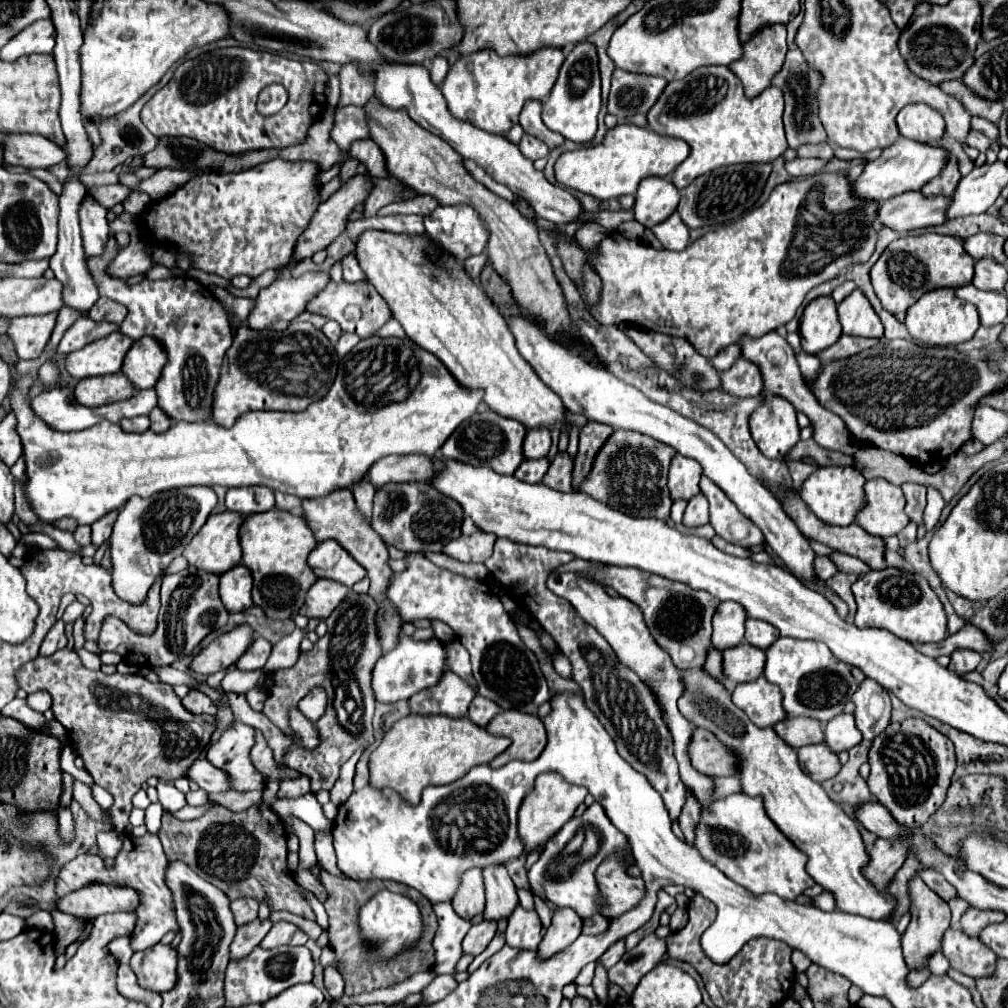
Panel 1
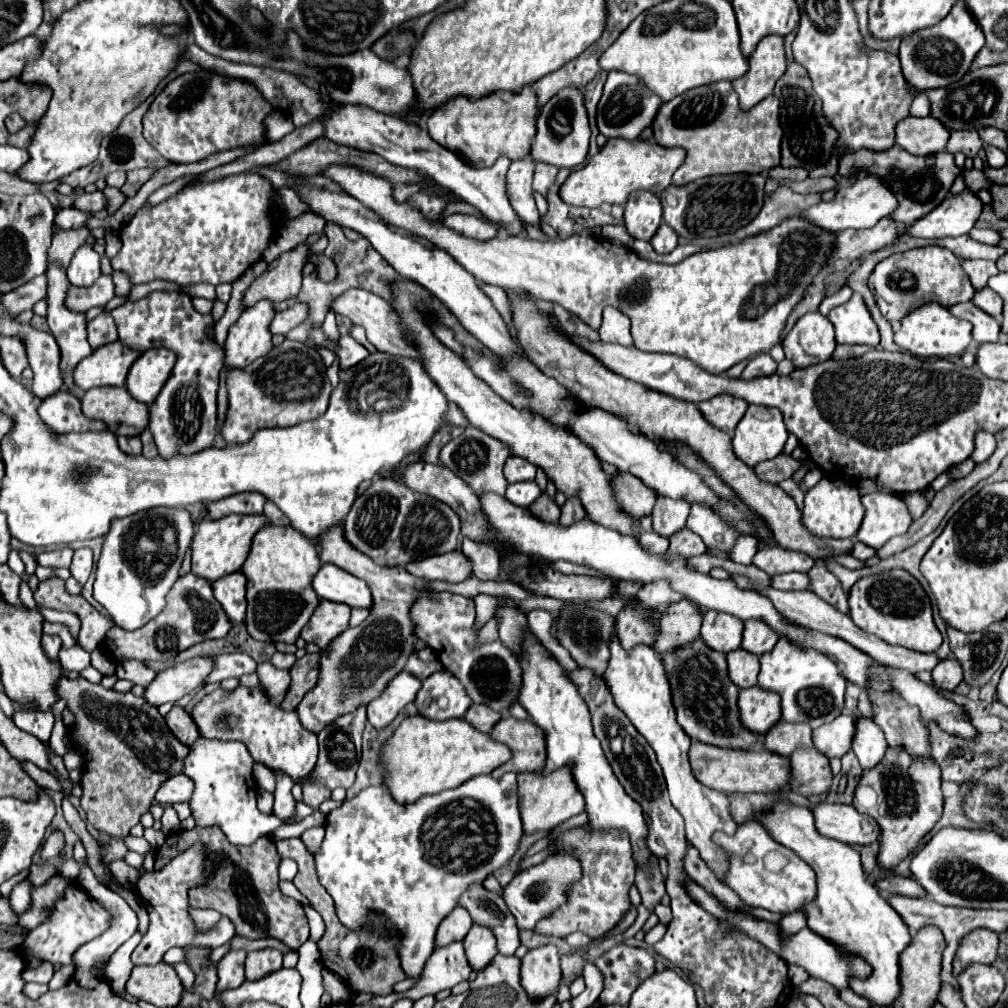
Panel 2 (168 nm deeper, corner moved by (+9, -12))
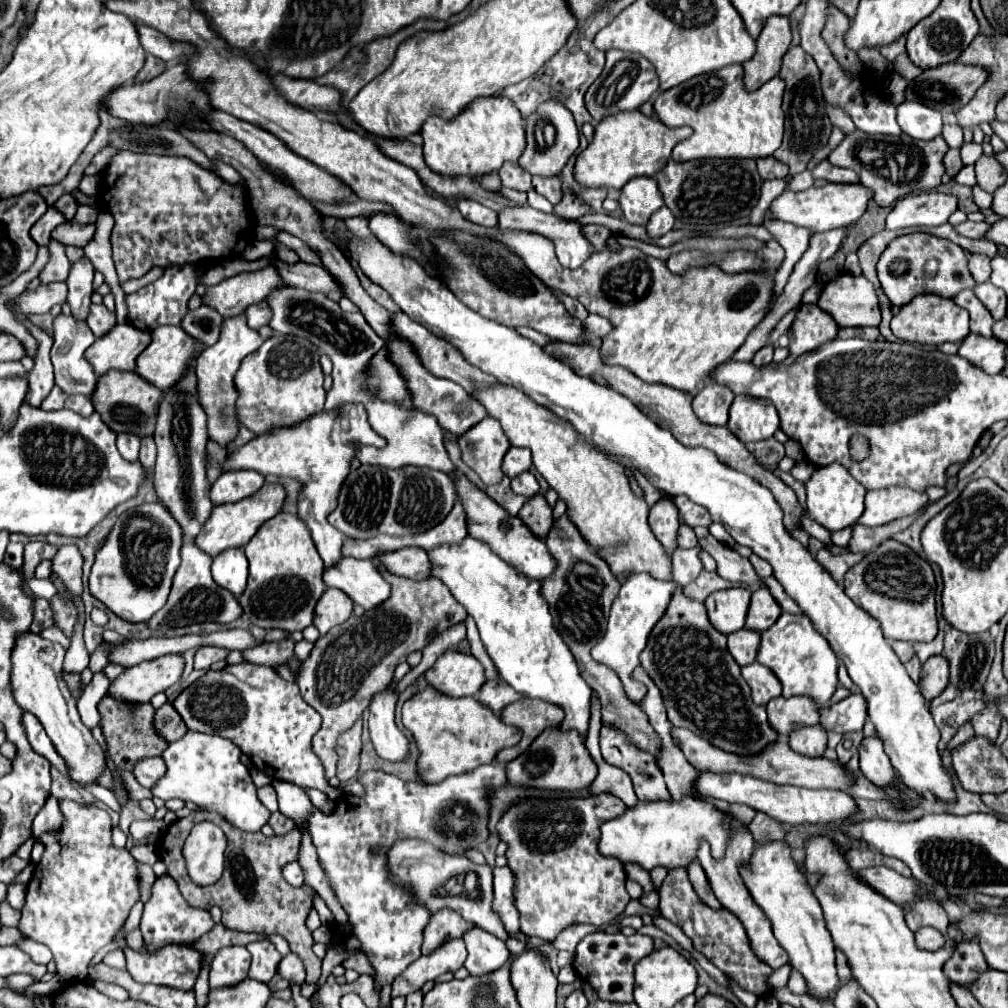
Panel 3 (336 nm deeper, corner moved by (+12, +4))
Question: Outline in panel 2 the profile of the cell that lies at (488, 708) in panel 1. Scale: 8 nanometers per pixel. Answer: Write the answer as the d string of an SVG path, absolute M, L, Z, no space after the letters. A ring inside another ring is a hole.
M472 704L464 716L470 724L474 724L474 728L478 728L480 732L490 732L494 728L494 724L502 718L500 712L494 712L492 708L488 708L486 704Z

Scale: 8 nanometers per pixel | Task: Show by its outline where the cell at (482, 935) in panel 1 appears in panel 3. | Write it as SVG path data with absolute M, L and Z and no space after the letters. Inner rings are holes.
M447 940L437 946L431 954L417 958L397 980L393 980L391 996L407 996L419 990L427 980L435 980L445 972L457 972L467 958L463 940Z

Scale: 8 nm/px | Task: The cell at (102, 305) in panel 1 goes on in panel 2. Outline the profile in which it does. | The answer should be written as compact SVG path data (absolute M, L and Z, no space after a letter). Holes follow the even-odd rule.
M100 314L92 322L88 322L88 342L94 350L114 340L118 340L118 332L110 314Z

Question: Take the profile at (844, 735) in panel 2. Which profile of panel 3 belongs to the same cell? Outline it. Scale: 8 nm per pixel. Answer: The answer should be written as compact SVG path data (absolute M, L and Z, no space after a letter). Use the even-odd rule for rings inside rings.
M849 694L845 700L819 708L819 724L829 732L861 732L867 720L867 704L861 694Z

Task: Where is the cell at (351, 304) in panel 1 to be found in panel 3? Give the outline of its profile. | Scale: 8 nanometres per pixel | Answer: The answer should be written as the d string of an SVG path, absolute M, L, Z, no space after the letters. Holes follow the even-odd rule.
M265 300L249 306L249 308L245 310L245 314L247 314L247 324L249 324L251 328L255 328L255 330L261 328L261 326L265 326L265 324L269 322L269 316L271 316L269 304L265 304Z

